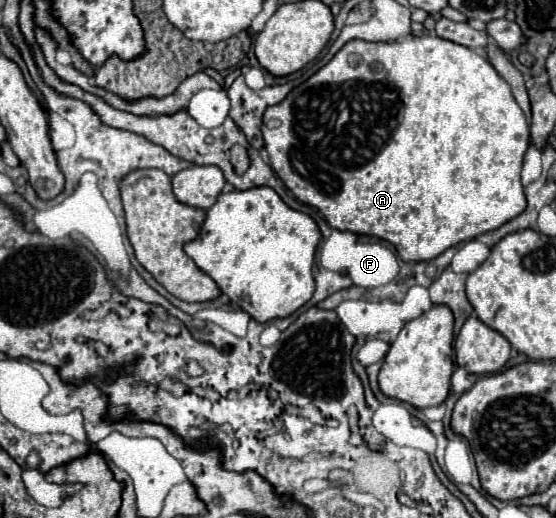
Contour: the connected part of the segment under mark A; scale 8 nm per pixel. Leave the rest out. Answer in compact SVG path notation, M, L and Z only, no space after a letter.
M411 36L401 42L397 40L379 44L349 42L349 46L343 46L337 52L337 58L333 58L333 62L325 64L307 82L293 88L283 102L279 102L277 106L269 106L263 116L261 130L273 172L285 182L285 186L293 192L297 200L319 208L325 214L329 226L335 230L375 236L393 244L397 256L405 262L433 260L451 246L499 228L501 224L517 218L527 208L521 184L521 168L523 156L529 148L529 124L523 110L517 106L509 84L497 74L487 58L475 54L471 48L443 40L439 36Z

